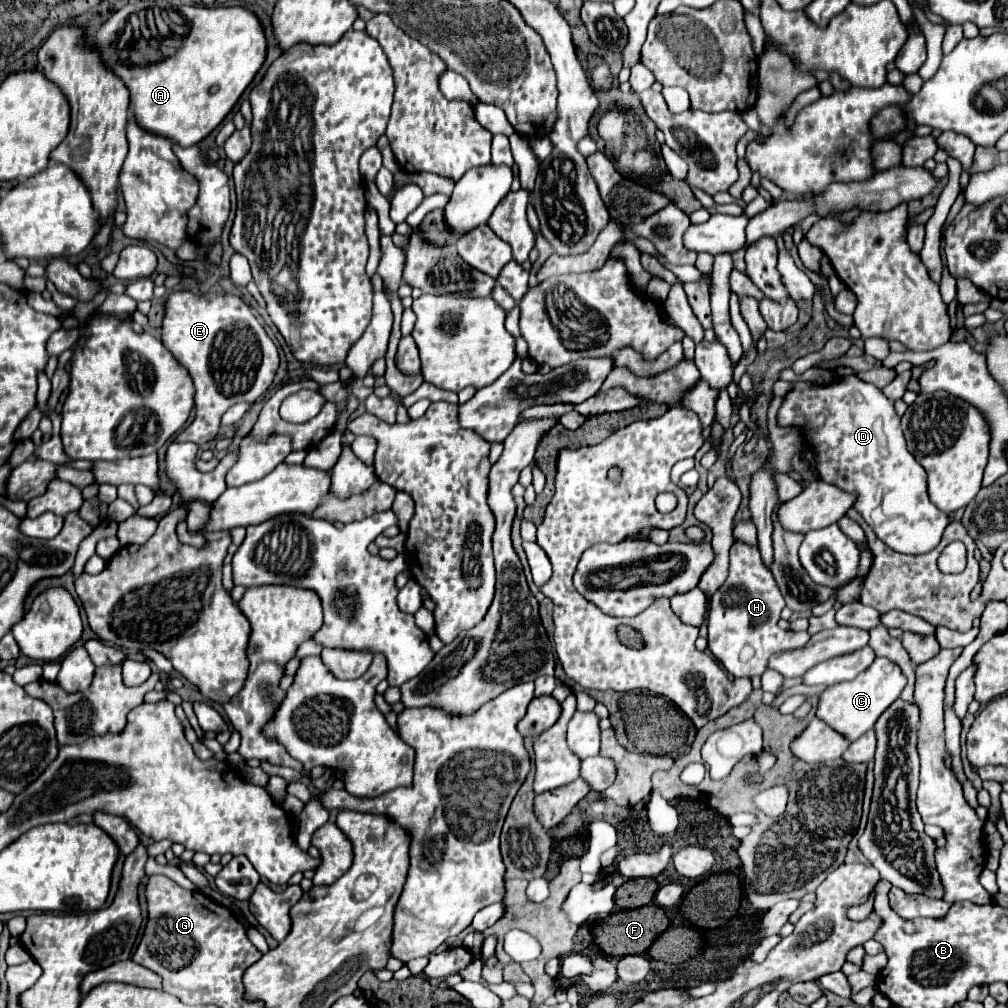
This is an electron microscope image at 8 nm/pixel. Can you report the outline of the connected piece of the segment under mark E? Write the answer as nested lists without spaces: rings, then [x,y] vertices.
[[[171,292],[163,304],[163,344],[175,358],[189,370],[195,384],[195,418],[193,422],[181,430],[175,440],[177,442],[195,442],[203,446],[217,436],[219,420],[223,412],[237,404],[249,402],[253,404],[265,390],[271,386],[275,372],[279,368],[279,352],[273,340],[267,336],[265,328],[259,324],[249,304],[237,294],[193,294],[193,292]]]

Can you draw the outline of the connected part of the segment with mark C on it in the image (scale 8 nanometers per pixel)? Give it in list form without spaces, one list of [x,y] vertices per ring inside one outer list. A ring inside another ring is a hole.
[[[875,658],[875,662],[855,680],[841,682],[823,690],[823,694],[819,696],[817,718],[827,722],[827,726],[831,726],[835,732],[843,734],[849,742],[853,742],[875,726],[877,718],[899,698],[905,684],[907,678],[901,674],[901,668],[895,662],[887,658]]]

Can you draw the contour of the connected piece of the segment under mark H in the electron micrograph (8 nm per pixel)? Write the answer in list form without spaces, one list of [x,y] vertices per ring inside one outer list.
[[[741,542],[731,546],[731,566],[725,584],[711,596],[709,612],[709,650],[735,678],[761,676],[767,668],[771,654],[801,648],[807,642],[797,642],[797,634],[781,630],[777,626],[779,614],[785,608],[785,600],[779,586],[761,562],[759,550]]]

